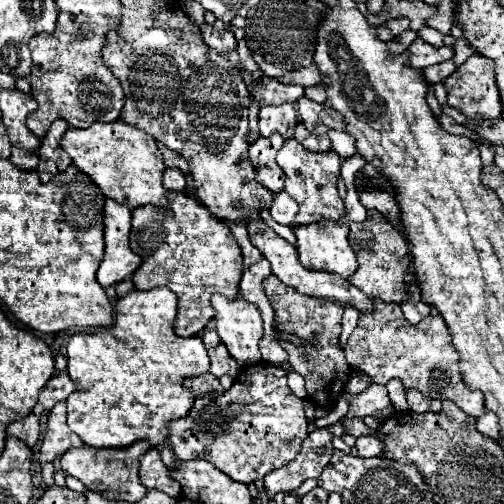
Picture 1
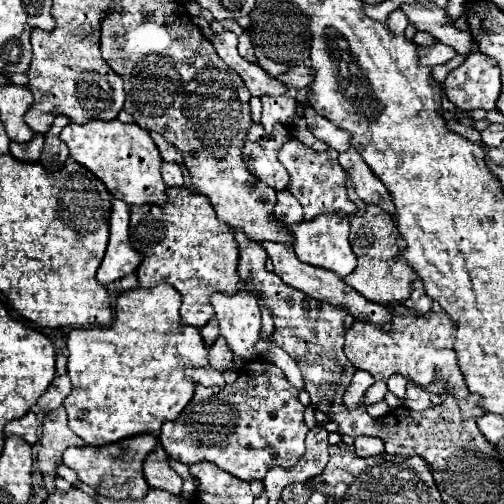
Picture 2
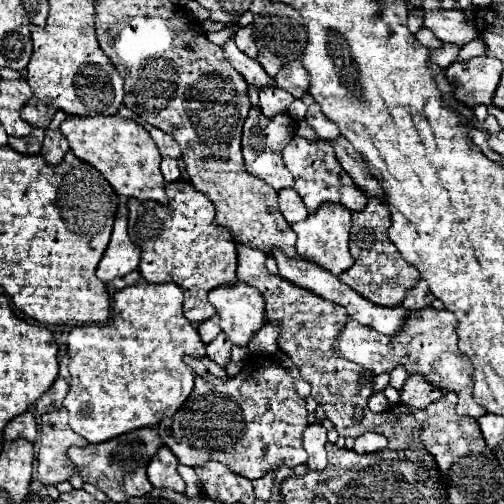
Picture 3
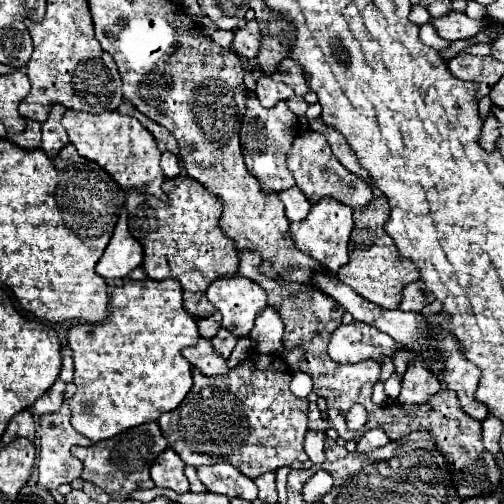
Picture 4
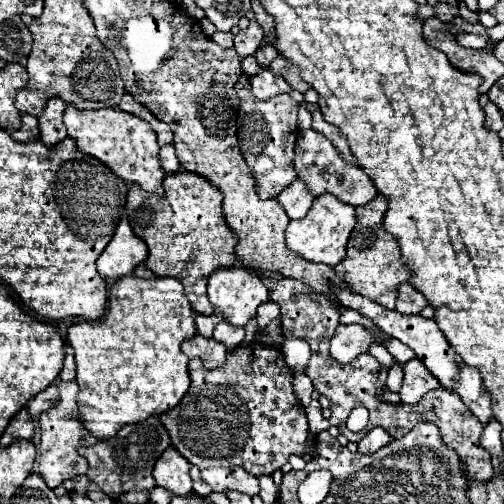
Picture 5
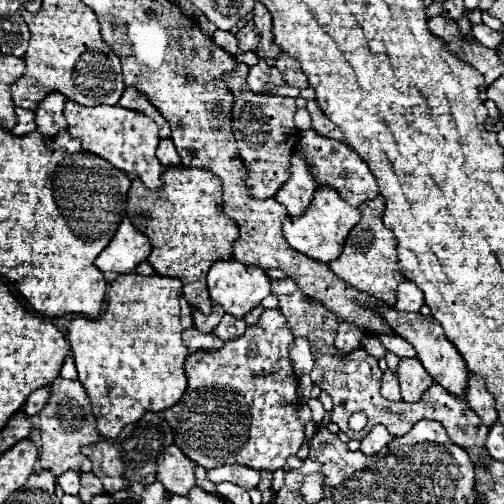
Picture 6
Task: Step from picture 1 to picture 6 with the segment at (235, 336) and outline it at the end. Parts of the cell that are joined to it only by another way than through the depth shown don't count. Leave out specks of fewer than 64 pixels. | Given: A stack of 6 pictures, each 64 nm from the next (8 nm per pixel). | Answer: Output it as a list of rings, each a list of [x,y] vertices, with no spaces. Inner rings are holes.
[[[220,260],[208,272],[208,292],[210,292],[210,300],[222,306],[226,314],[234,318],[244,318],[270,294],[270,278],[262,268],[248,268],[236,260],[226,260],[226,262]]]

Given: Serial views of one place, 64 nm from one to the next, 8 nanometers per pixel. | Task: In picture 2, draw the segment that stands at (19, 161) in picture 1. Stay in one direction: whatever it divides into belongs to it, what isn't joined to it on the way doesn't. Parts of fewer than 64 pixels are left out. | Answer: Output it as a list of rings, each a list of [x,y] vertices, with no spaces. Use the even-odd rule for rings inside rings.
[[[36,134],[34,140],[28,144],[10,142],[10,154],[20,162],[38,162],[40,150],[42,150],[42,140],[44,140],[42,134]]]

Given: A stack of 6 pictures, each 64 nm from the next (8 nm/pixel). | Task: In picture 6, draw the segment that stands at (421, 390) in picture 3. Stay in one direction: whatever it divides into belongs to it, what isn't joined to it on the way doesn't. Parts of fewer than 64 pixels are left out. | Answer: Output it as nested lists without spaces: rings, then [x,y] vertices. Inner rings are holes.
[[[402,358],[398,366],[398,380],[400,380],[400,390],[402,390],[402,400],[404,402],[416,402],[424,394],[424,388],[432,386],[434,380],[432,376],[424,370],[420,360],[416,358]]]

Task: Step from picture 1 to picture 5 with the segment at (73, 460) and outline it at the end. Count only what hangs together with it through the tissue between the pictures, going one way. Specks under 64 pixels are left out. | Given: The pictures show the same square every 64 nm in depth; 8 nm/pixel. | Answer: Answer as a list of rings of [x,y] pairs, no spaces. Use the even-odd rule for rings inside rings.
[[[150,416],[144,422],[124,426],[114,438],[100,440],[90,448],[78,448],[80,456],[88,460],[88,480],[100,486],[100,490],[110,496],[112,500],[118,500],[128,490],[152,490],[156,486],[152,478],[152,468],[158,456],[170,446],[170,438],[166,428],[162,426],[158,416]]]

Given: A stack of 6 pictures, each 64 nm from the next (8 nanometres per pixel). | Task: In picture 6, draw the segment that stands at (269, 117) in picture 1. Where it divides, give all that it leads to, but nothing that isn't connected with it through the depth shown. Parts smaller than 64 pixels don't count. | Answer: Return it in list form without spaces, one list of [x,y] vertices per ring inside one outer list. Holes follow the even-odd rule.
[[[260,60],[256,66],[250,68],[248,74],[248,86],[254,94],[270,94],[272,88],[264,88],[266,84],[270,84],[272,88],[284,86],[284,76],[280,76],[280,72],[272,66],[272,62],[268,60]]]

